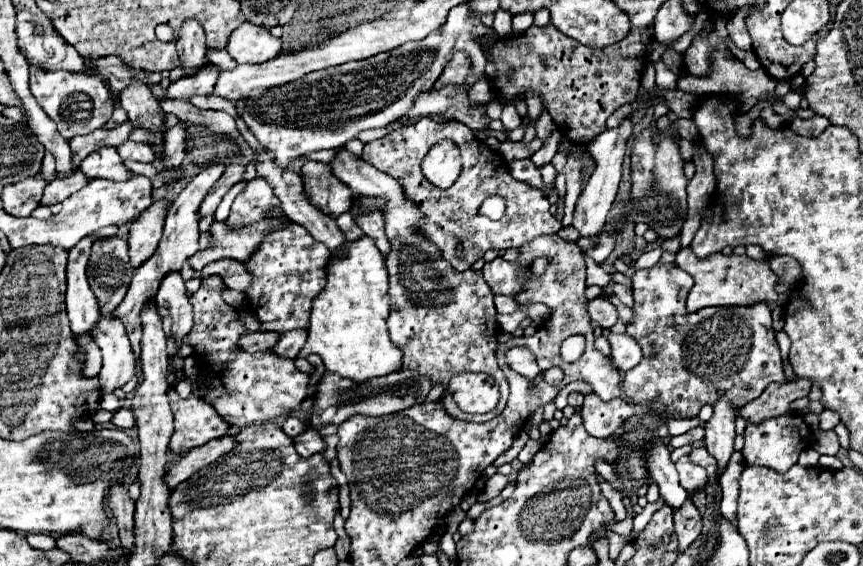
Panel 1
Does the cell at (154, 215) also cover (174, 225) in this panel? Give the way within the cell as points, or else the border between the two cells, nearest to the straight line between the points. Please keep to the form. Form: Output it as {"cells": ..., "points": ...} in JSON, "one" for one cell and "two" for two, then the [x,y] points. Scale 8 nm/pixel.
{"cells":"two","points":[[134,269],[137,269],[145,260],[148,260],[157,249],[162,238],[164,221],[170,203]]}

